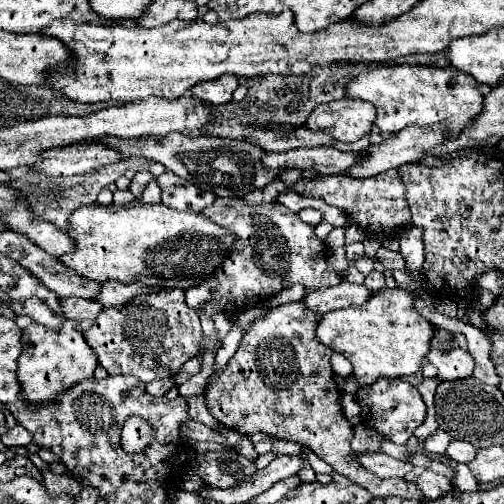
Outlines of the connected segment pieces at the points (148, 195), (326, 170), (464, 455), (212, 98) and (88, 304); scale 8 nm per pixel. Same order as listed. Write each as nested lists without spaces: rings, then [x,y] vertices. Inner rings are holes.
[[[155,180],[145,186],[141,200],[147,202],[147,204],[157,204],[157,202],[161,202],[161,190],[159,190],[159,186],[157,186]]]
[[[321,146],[321,148],[295,148],[289,152],[265,154],[261,160],[267,168],[287,166],[287,168],[303,168],[303,170],[317,170],[319,174],[341,174],[345,176],[351,166],[357,164],[361,152],[341,152],[337,148]]]
[[[455,440],[455,442],[449,444],[449,448],[447,448],[445,454],[447,454],[451,460],[455,460],[455,462],[465,462],[465,464],[469,464],[471,458],[475,458],[477,448],[471,446],[471,444],[467,444],[467,442]]]
[[[223,74],[221,78],[217,80],[211,80],[211,82],[203,82],[199,86],[193,86],[191,92],[193,96],[197,96],[199,100],[207,102],[207,104],[225,104],[231,100],[231,94],[233,90],[239,86],[237,82],[237,76],[233,74]]]
[[[61,298],[63,316],[67,320],[95,320],[103,306],[99,306],[97,300],[85,300],[85,298]]]

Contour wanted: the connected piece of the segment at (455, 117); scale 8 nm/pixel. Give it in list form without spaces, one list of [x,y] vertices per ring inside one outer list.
[[[411,64],[371,66],[345,84],[345,96],[371,102],[377,108],[375,124],[381,132],[391,134],[397,134],[411,124],[431,126],[437,122],[445,122],[449,130],[457,134],[481,112],[483,102],[483,94],[477,90],[477,82],[469,74],[453,70],[453,66],[437,68]]]

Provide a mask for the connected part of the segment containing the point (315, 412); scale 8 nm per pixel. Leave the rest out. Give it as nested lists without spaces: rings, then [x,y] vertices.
[[[289,302],[271,308],[263,318],[259,318],[249,334],[243,336],[237,352],[229,360],[227,368],[223,374],[213,374],[205,398],[207,398],[207,408],[213,414],[217,422],[221,422],[227,428],[237,430],[239,434],[253,434],[253,432],[263,432],[279,440],[293,440],[299,442],[301,446],[311,448],[321,460],[325,460],[337,474],[343,474],[351,478],[351,482],[367,488],[367,492],[373,498],[391,498],[397,496],[401,500],[421,500],[421,492],[415,482],[407,482],[403,478],[379,478],[363,466],[355,466],[347,454],[351,454],[351,438],[353,438],[353,426],[347,422],[347,418],[341,412],[339,398],[341,392],[337,390],[337,384],[333,380],[333,370],[329,364],[331,348],[323,346],[319,340],[315,340],[315,330],[319,324],[317,314],[313,310],[305,310],[303,302]]]

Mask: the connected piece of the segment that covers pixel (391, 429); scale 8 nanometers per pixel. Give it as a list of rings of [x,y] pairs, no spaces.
[[[379,378],[379,382],[357,392],[357,402],[363,410],[363,420],[395,444],[407,444],[407,440],[413,436],[415,428],[421,426],[425,420],[425,402],[423,402],[419,390],[399,378],[393,378],[393,380]]]

